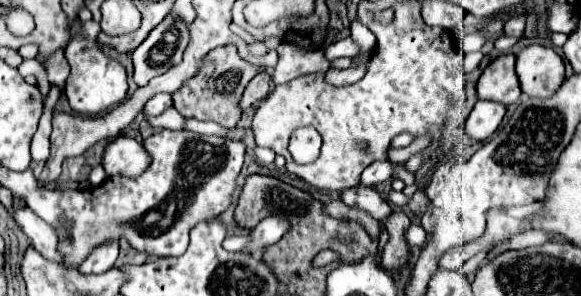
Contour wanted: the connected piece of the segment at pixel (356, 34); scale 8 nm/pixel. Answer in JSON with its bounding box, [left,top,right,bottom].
[350,21,375,67]

